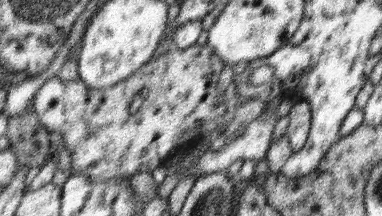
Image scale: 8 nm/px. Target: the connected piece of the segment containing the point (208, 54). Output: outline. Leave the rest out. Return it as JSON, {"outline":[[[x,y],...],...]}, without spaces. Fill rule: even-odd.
{"outline":[[[192,45],[161,53],[110,88],[94,89],[80,79],[62,81],[56,75],[36,91],[34,112],[48,131],[61,133],[64,147],[72,153],[71,175],[84,174],[92,182],[103,182],[153,171],[172,147],[180,145],[186,131],[208,123],[208,129],[214,129],[216,136],[229,134],[263,114],[270,99],[245,100],[236,107],[234,118],[217,128],[227,110],[215,90],[223,62],[208,45]],[[141,89],[148,89],[148,97],[139,110],[131,113],[130,105]]]}

